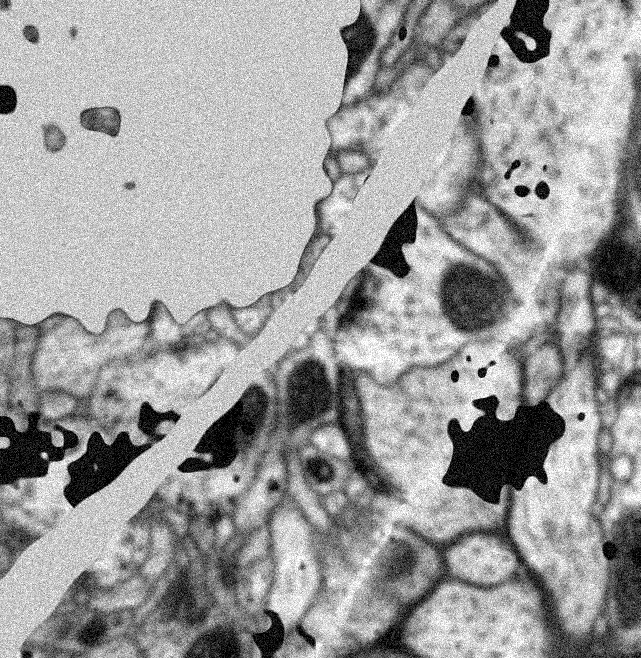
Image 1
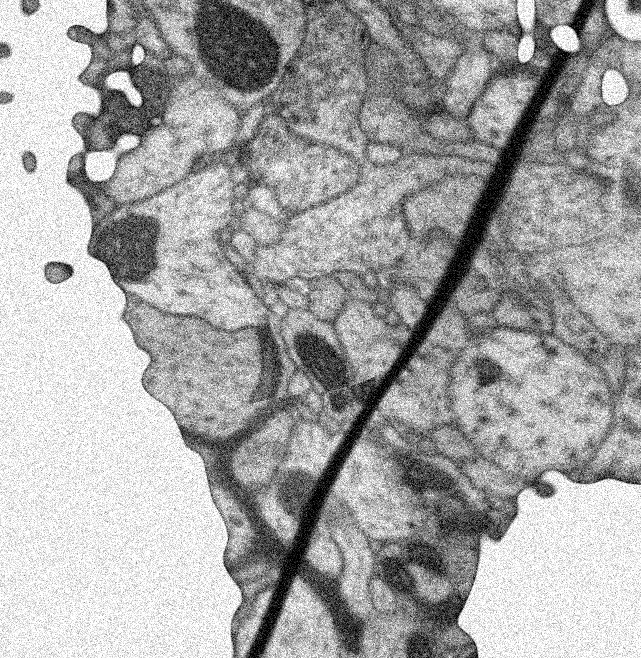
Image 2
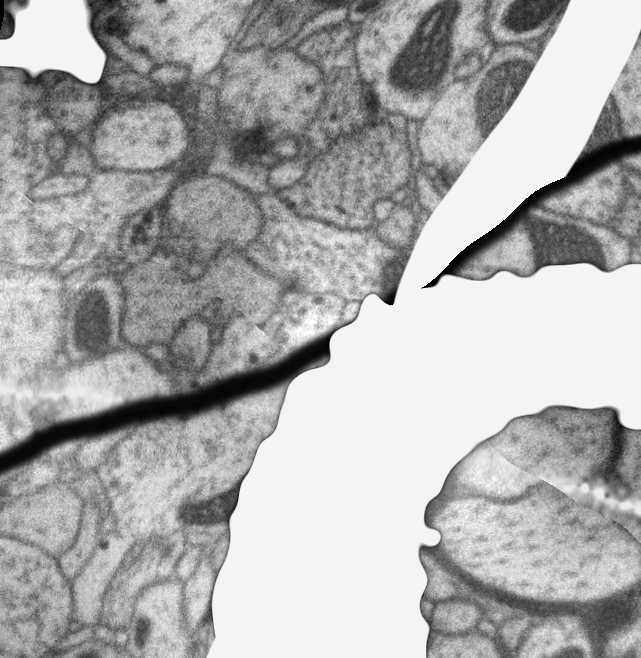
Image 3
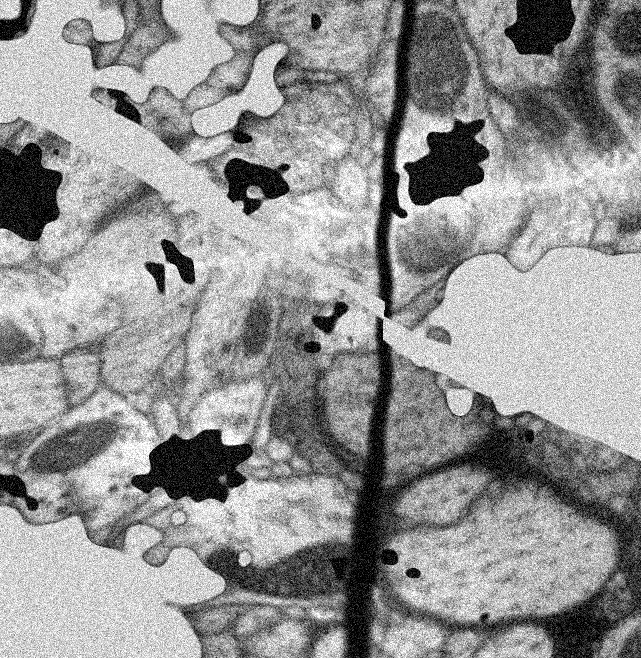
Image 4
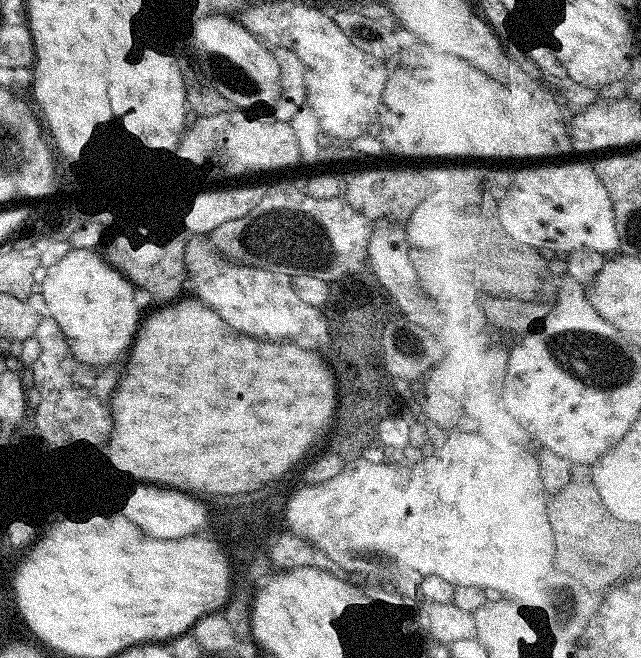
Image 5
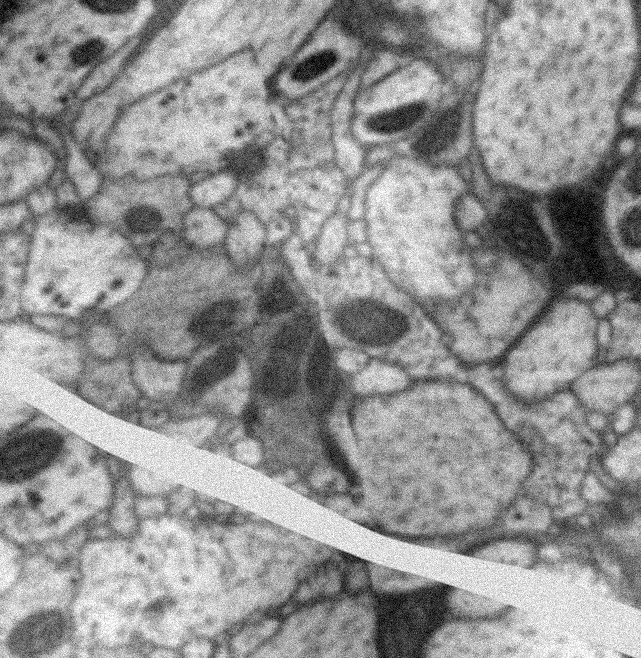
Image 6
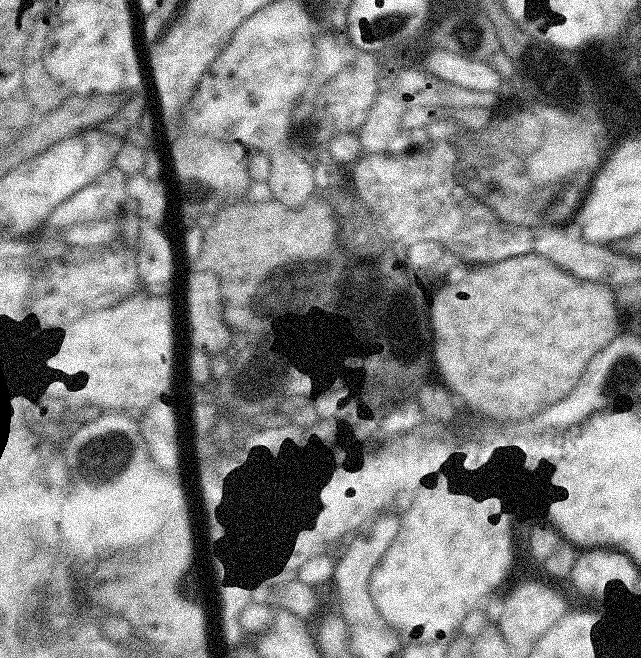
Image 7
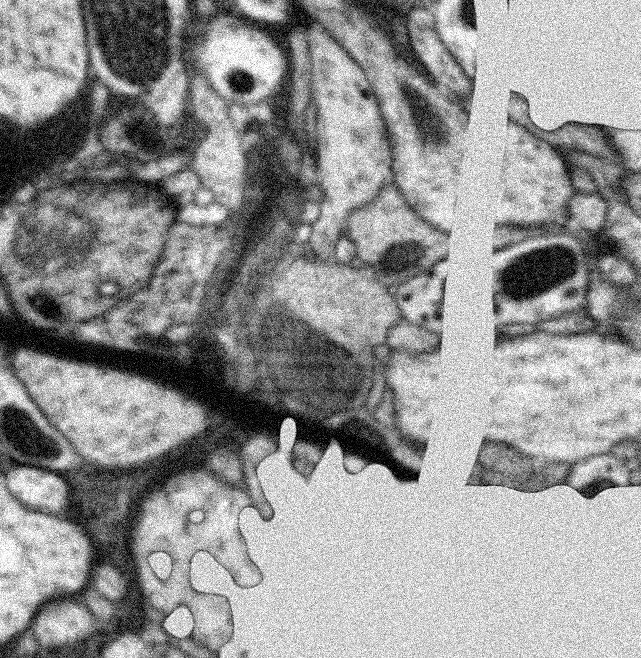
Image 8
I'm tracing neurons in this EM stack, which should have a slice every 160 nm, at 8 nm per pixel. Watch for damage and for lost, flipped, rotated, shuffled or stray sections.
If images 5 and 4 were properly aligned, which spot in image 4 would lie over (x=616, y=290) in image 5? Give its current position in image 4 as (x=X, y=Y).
(x=63, y=379)

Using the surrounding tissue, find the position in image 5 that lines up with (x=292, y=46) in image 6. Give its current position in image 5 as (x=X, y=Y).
(x=368, y=3)

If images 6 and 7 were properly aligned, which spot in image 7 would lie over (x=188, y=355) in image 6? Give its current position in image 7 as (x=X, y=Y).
(x=256, y=327)

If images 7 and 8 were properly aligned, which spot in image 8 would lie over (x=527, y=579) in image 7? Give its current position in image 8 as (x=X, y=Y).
(x=145, y=635)

